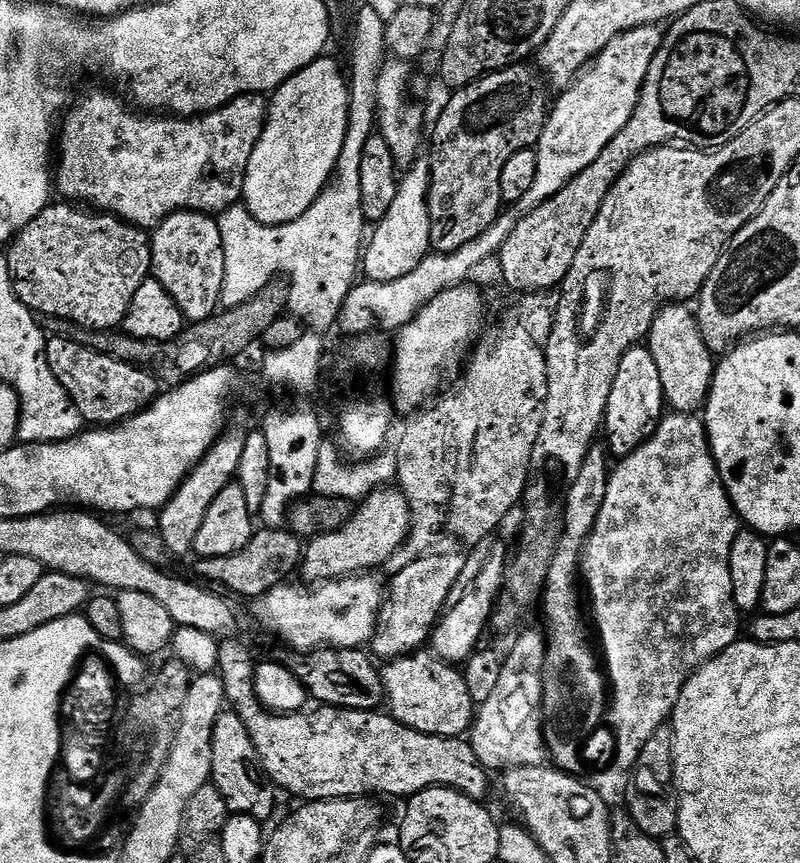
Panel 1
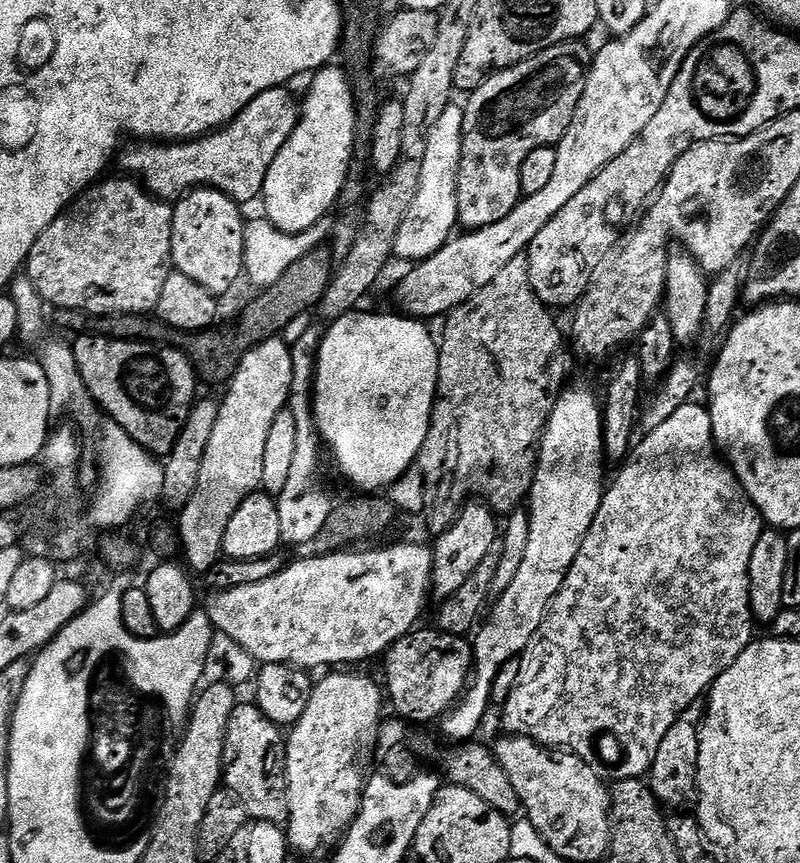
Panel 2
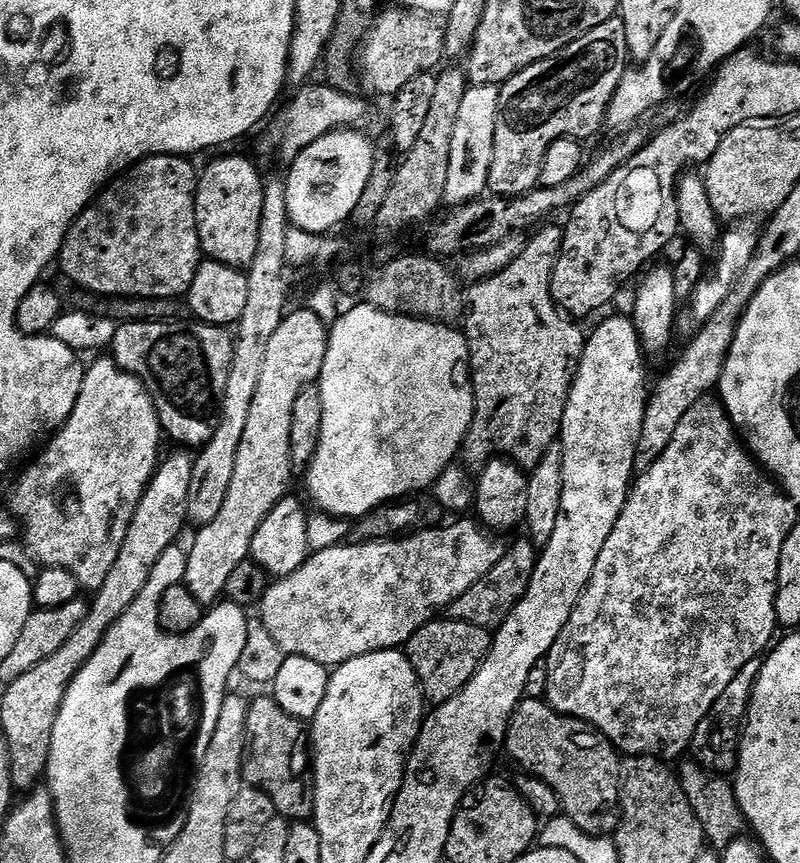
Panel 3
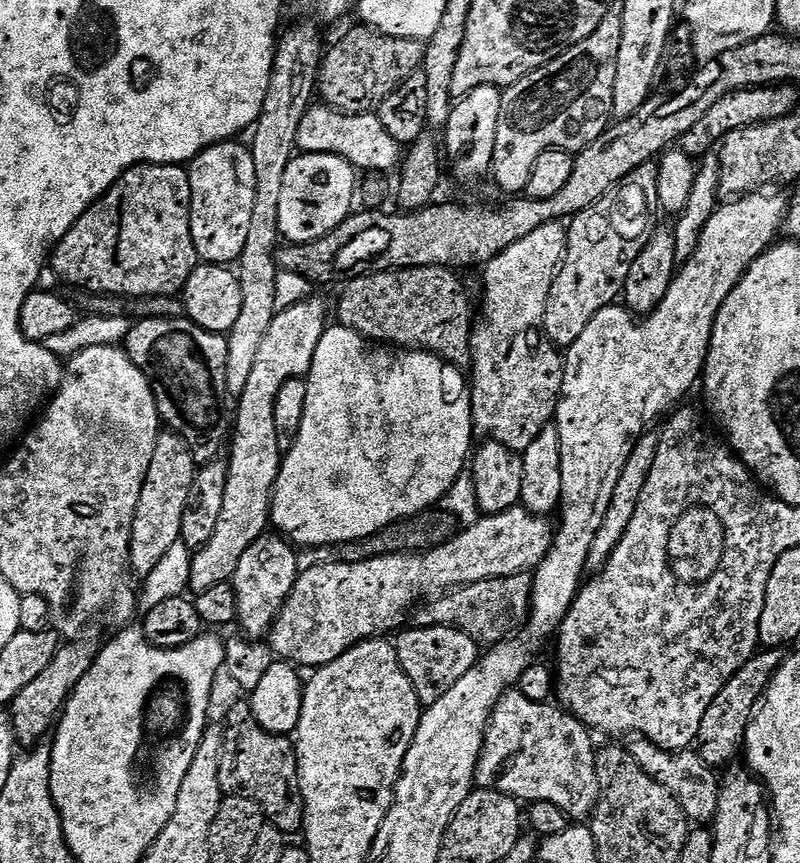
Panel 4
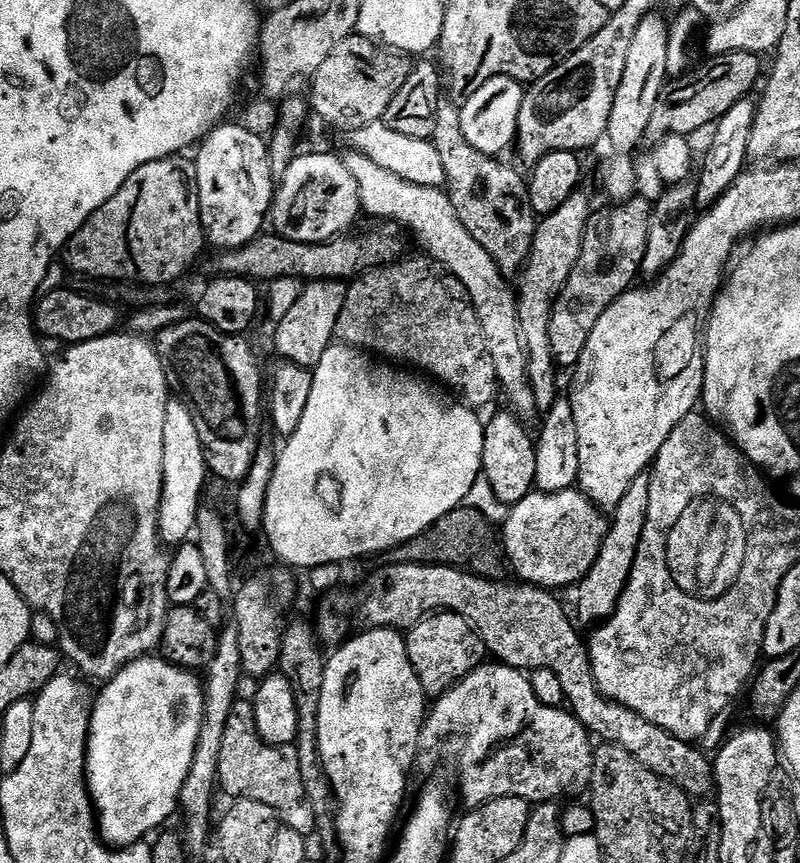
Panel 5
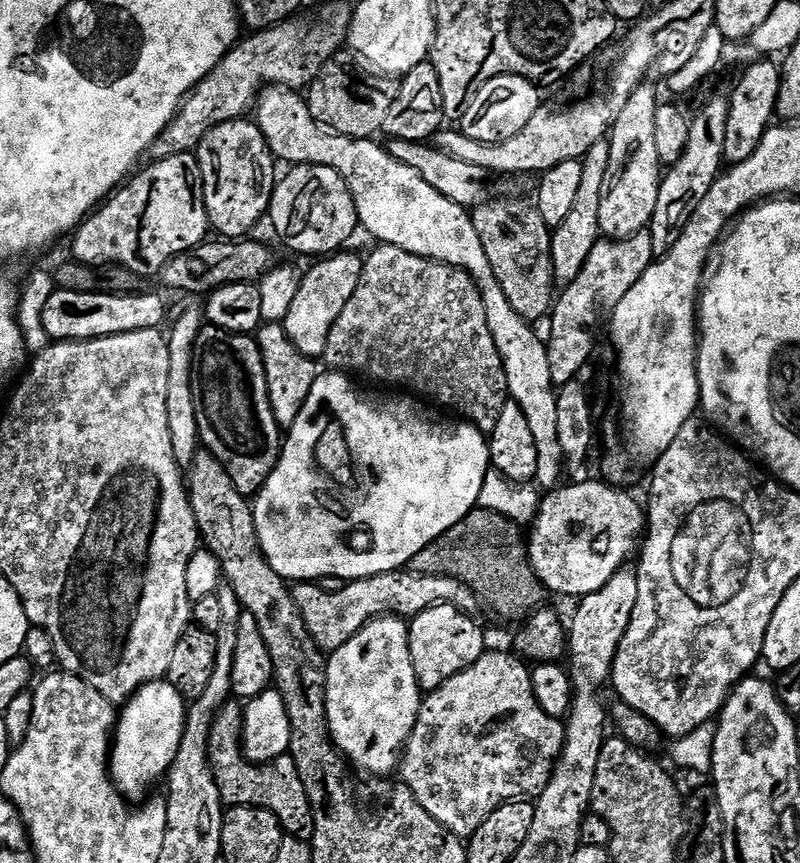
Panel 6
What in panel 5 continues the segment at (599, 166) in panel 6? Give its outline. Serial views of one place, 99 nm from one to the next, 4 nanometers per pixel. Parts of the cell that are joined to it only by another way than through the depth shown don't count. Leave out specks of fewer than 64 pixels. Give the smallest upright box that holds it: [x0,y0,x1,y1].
[516,190,589,410]

